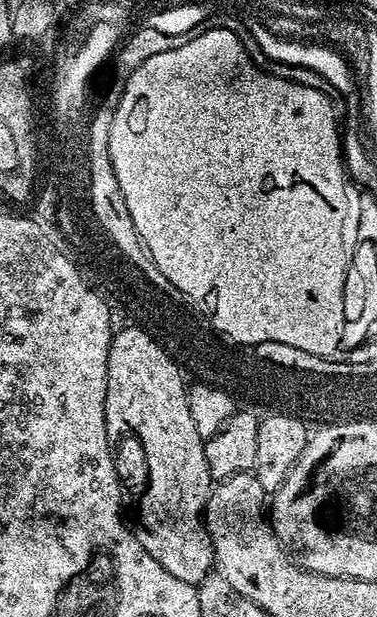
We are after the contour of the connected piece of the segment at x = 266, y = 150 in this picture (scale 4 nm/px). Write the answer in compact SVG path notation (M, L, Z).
M215 28L213 32L187 36L180 47L172 47L172 51L152 55L152 59L140 63L126 80L112 115L112 127L107 131L104 149L110 152L108 161L114 168L128 215L147 255L168 283L205 318L215 334L240 345L275 341L288 343L288 347L300 347L300 351L308 351L310 355L334 355L343 348L345 273L352 265L351 257L360 240L357 209L360 193L354 190L355 182L346 168L340 128L334 118L335 102L330 102L310 85L265 73L245 48L247 46L239 42L236 34Z

